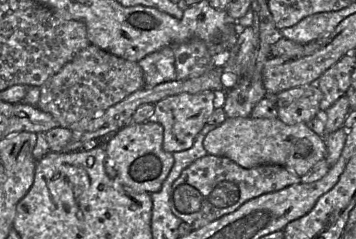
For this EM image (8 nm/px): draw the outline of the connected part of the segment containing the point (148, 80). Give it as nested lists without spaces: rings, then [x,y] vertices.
[[[167,46],[151,53],[137,62],[144,72],[144,88],[177,79],[173,46]]]

